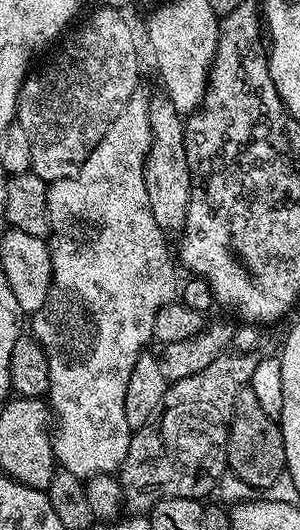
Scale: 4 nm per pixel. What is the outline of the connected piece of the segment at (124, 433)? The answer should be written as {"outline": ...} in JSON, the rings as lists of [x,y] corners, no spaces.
{"outline":[[[137,88],[134,96],[130,96],[126,108],[122,108],[122,112],[118,112],[118,120],[114,120],[114,124],[110,124],[106,136],[102,136],[102,140],[92,149],[85,162],[70,176],[51,183],[48,188],[48,220],[50,223],[48,251],[52,257],[52,287],[48,293],[48,302],[41,310],[37,310],[35,314],[31,315],[30,333],[38,340],[38,344],[42,344],[50,368],[46,402],[50,407],[50,414],[54,419],[55,426],[52,434],[52,450],[56,454],[57,463],[63,469],[69,470],[74,476],[85,480],[94,474],[115,475],[119,471],[120,465],[126,460],[126,452],[130,448],[130,440],[134,433],[126,424],[126,384],[130,384],[130,372],[134,372],[134,364],[138,360],[138,356],[147,347],[144,345],[153,341],[152,329],[158,308],[173,301],[178,290],[176,270],[172,267],[174,258],[173,255],[172,258],[168,255],[168,242],[164,239],[167,238],[166,232],[162,228],[158,228],[158,220],[154,220],[154,212],[150,212],[150,196],[146,196],[144,161],[150,152],[151,143],[150,94],[147,94],[144,88]]]}

